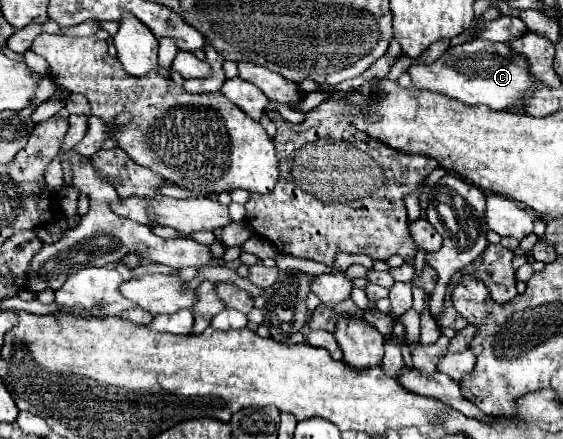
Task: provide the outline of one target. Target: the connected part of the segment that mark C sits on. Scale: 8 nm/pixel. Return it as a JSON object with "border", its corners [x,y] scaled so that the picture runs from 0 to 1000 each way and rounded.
{"border":[[[828,93],[813,107],[796,107],[771,144],[732,144],[725,171],[739,203],[778,207],[824,239],[867,239],[881,253],[924,248],[927,230],[952,198],[952,185],[934,157],[934,139],[920,130],[899,98],[874,93]]]}

